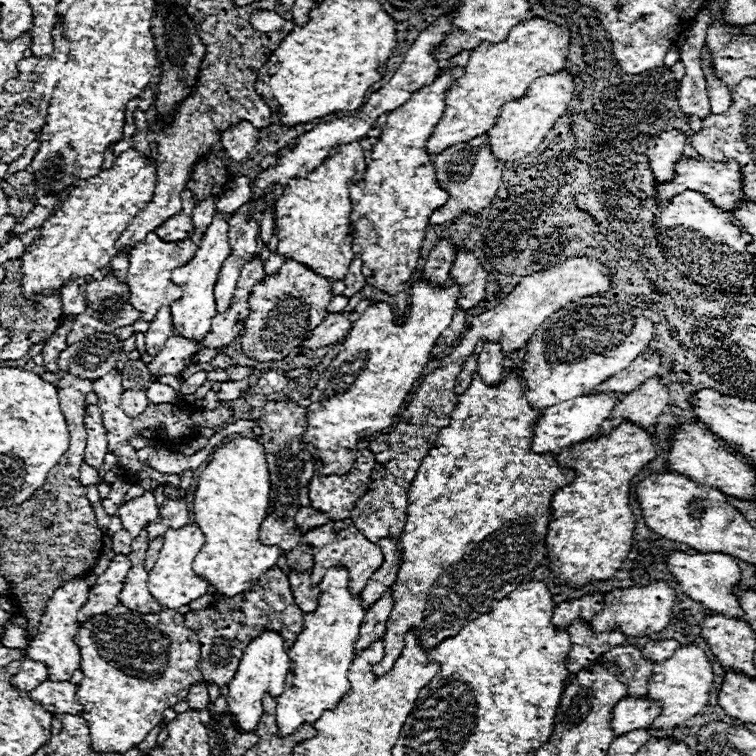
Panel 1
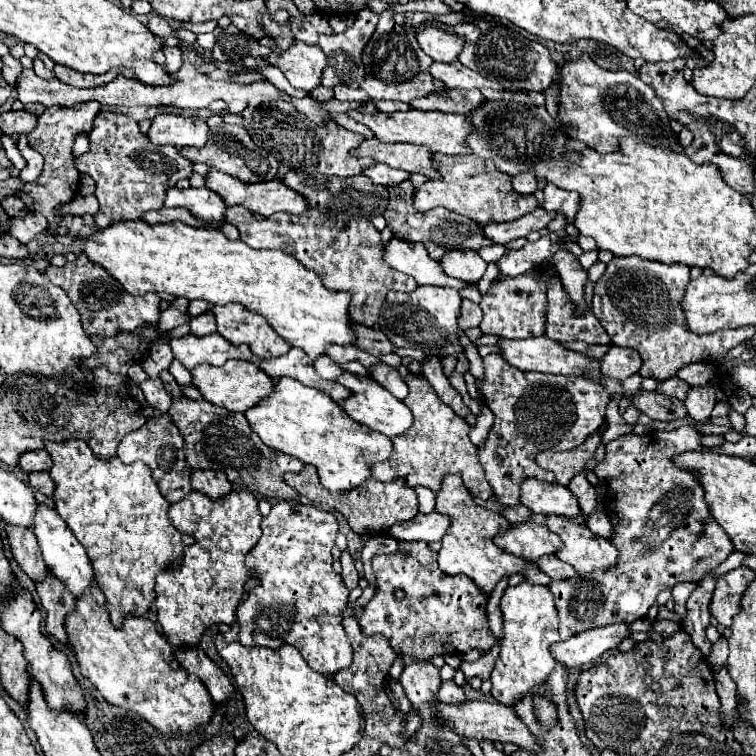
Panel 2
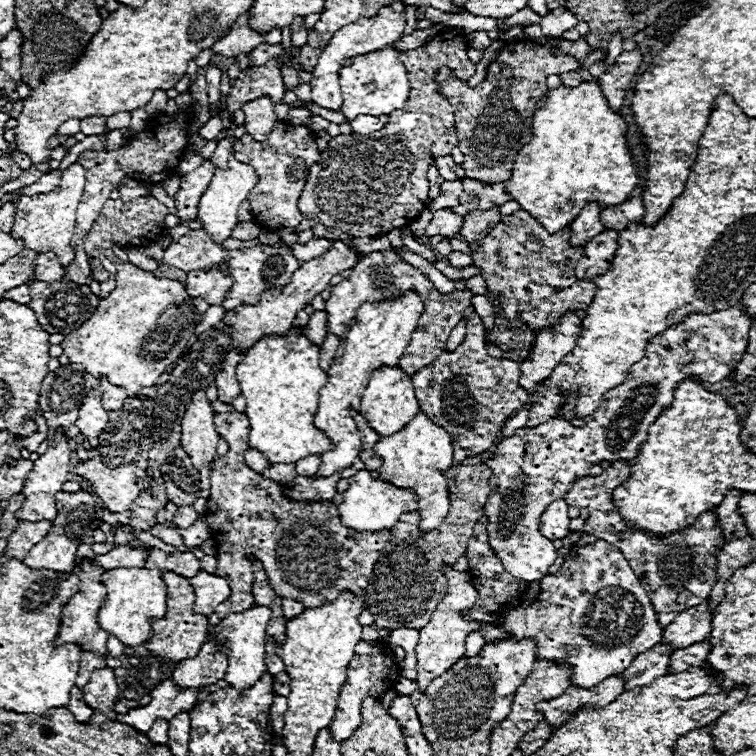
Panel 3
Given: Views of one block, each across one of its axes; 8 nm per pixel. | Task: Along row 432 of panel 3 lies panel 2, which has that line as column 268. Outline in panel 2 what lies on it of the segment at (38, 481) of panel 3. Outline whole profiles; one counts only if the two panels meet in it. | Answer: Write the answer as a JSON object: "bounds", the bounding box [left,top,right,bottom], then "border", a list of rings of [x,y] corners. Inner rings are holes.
{"bounds":[264,40,326,92],"border":[[[294,40],[294,44],[282,54],[272,52],[264,56],[264,60],[280,68],[294,88],[302,88],[306,92],[320,86],[320,76],[326,66],[326,54],[318,46],[310,46],[300,40]]]}

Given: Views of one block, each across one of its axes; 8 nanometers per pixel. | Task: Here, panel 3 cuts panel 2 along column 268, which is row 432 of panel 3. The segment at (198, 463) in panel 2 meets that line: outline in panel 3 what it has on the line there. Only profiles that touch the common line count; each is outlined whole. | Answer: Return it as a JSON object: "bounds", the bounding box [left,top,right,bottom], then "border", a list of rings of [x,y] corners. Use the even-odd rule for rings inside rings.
{"bounds":[412,312,528,464],"border":[[[472,312],[466,316],[464,342],[454,352],[442,352],[432,364],[412,376],[420,410],[452,436],[454,464],[488,450],[498,440],[504,422],[528,402],[528,392],[518,384],[522,376],[518,362],[494,360],[484,346],[482,318]]]}

